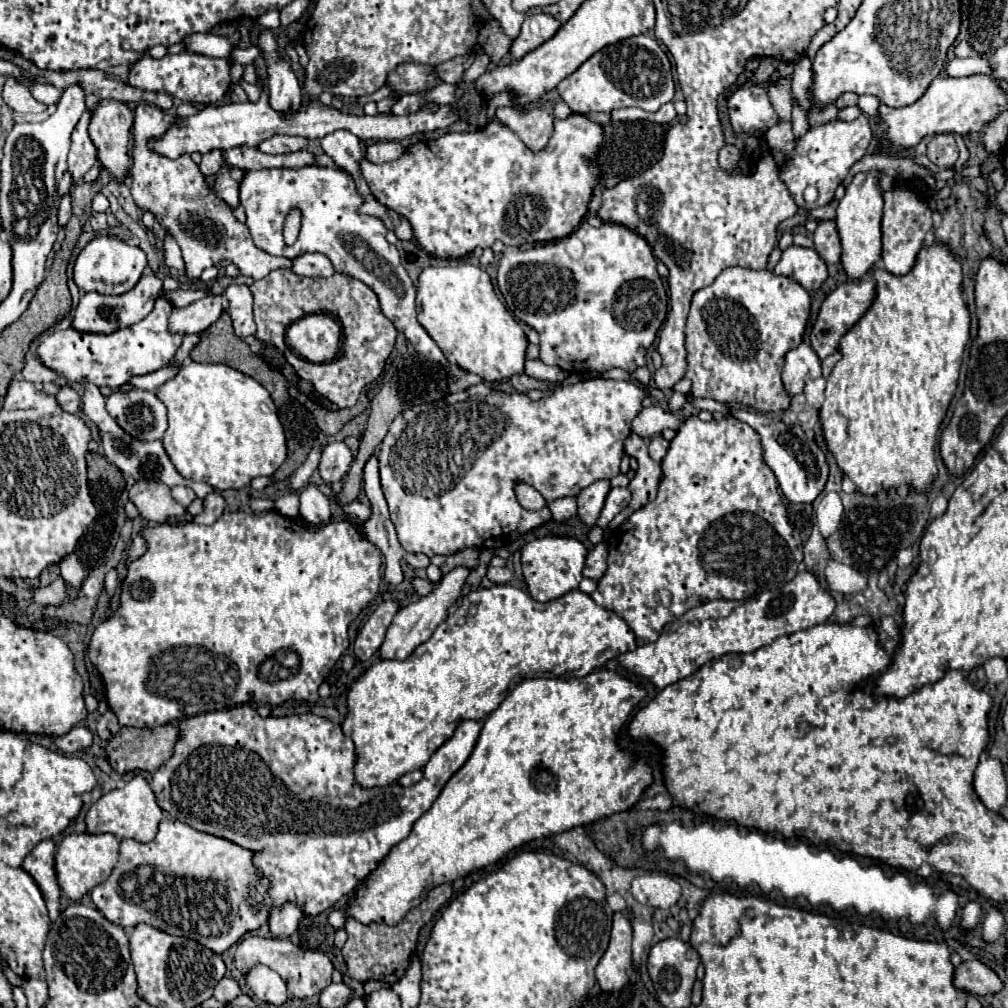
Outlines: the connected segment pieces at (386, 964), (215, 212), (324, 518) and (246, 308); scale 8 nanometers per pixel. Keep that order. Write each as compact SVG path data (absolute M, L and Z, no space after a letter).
M446 884L446 886L436 886L424 900L420 906L412 908L406 918L398 924L398 926L386 926L386 924L370 924L370 926L364 926L356 920L348 920L346 922L346 934L348 934L348 940L342 948L342 954L344 954L344 960L348 964L348 974L350 978L358 980L358 982L366 982L366 980L378 980L378 982L384 982L384 984L394 984L398 982L408 964L410 964L410 956L416 948L416 942L418 942L418 932L420 928L432 920L432 916L452 898L452 886Z
M138 104L134 110L134 146L132 146L132 176L130 176L130 192L140 210L148 210L162 224L164 232L168 232L178 246L182 248L182 256L186 262L186 274L192 280L198 280L204 268L216 266L220 260L228 260L238 266L240 274L260 280L268 276L268 272L278 268L290 268L292 258L272 256L254 246L252 236L246 224L238 222L232 214L232 208L220 200L206 182L206 176L200 172L200 166L188 156L180 156L176 160L156 154L148 148L152 138L162 138L174 124L178 116L164 114L160 108L152 104Z
M314 484L300 492L300 516L314 526L330 522L330 500Z
M230 284L226 290L226 298L230 302L228 314L232 320L234 332L240 338L252 336L256 332L254 314L252 314L252 294L246 286Z

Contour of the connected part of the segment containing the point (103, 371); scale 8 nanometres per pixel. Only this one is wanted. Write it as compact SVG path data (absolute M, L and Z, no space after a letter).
M158 298L154 310L140 322L120 328L112 334L94 334L94 332L80 332L76 328L68 328L56 334L48 334L38 346L38 358L58 374L66 376L70 384L80 382L86 378L96 386L110 386L120 388L134 376L150 374L164 368L180 348L184 334L170 332L168 318L172 314L172 304L164 298Z

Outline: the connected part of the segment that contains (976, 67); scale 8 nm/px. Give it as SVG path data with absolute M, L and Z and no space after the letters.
M952 58L946 68L948 76L974 76L974 74L992 74L988 58Z

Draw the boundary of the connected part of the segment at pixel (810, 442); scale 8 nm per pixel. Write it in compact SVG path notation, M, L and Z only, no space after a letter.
M730 408L730 416L748 422L760 436L764 446L764 460L774 470L776 480L790 502L814 502L814 498L824 490L828 478L828 464L824 452L816 446L814 438L810 438L800 426L788 426L780 420L772 420L764 414L754 414L740 408Z

